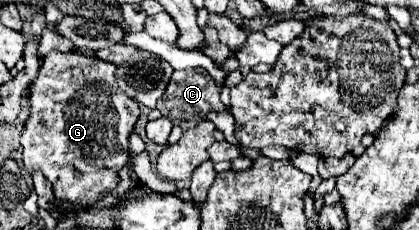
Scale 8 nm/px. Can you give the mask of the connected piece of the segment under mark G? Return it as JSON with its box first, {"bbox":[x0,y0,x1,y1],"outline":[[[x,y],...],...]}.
{"bbox":[20,52,140,212],"outline":[[[52,52],[44,58],[44,64],[38,72],[38,78],[32,84],[30,94],[30,118],[24,124],[24,132],[20,134],[24,166],[32,172],[34,168],[42,170],[42,174],[52,182],[54,188],[54,206],[64,212],[80,212],[92,208],[98,200],[110,194],[116,188],[118,172],[128,164],[130,144],[128,138],[134,132],[134,124],[138,120],[140,108],[128,98],[120,88],[116,88],[114,78],[116,66],[104,60],[96,60],[94,56],[82,52],[58,54]]]}

